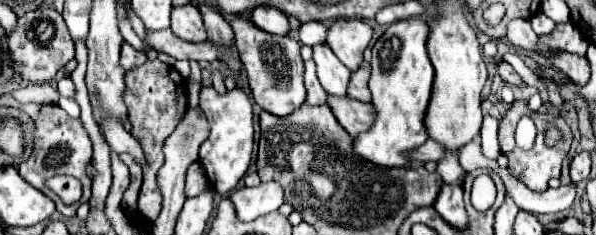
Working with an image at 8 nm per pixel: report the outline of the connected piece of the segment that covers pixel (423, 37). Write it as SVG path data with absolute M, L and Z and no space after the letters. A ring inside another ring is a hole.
M405 18L391 24L383 36L373 44L371 80L369 88L373 94L373 106L377 110L375 124L365 134L357 136L353 150L365 160L379 166L409 166L403 152L417 148L427 140L423 128L423 116L431 98L433 66L427 56L429 24L425 18Z

